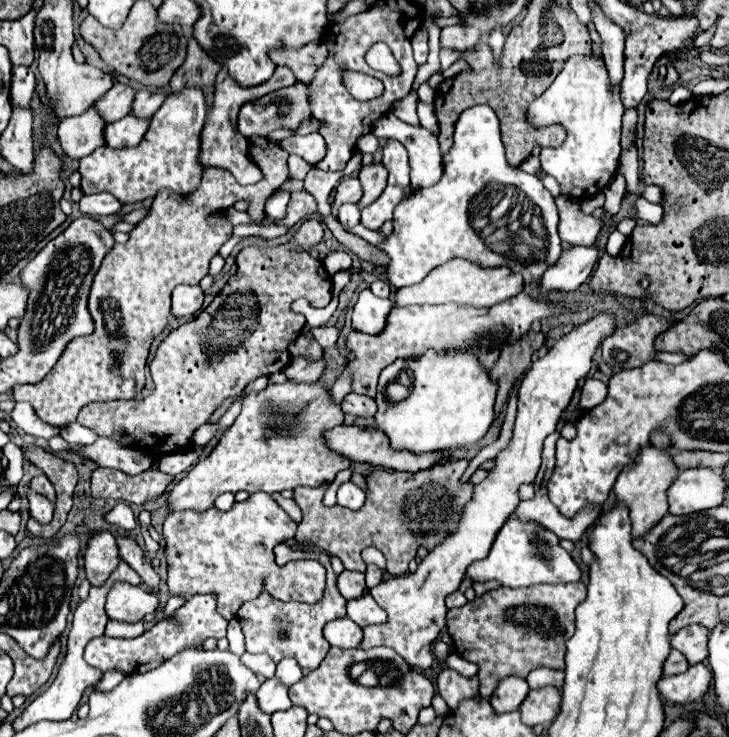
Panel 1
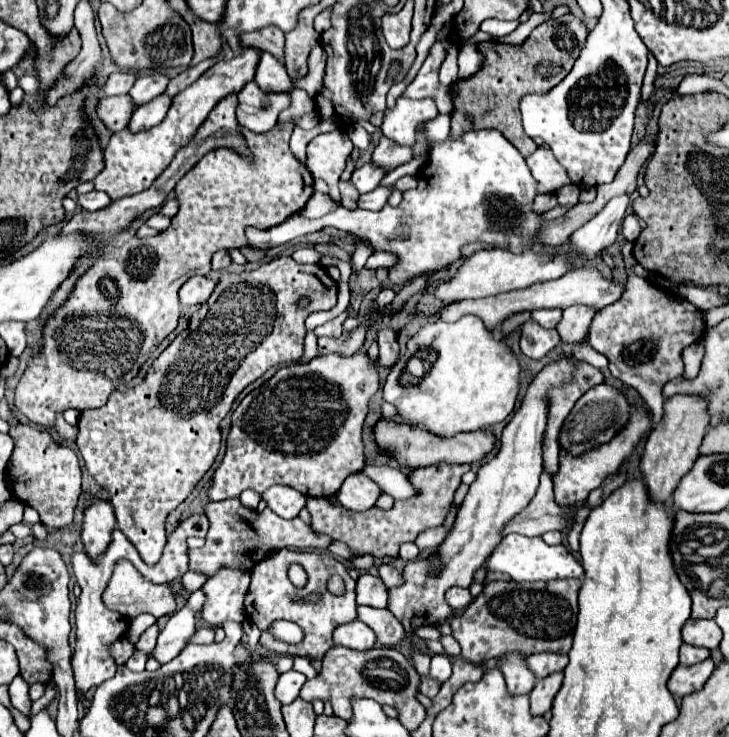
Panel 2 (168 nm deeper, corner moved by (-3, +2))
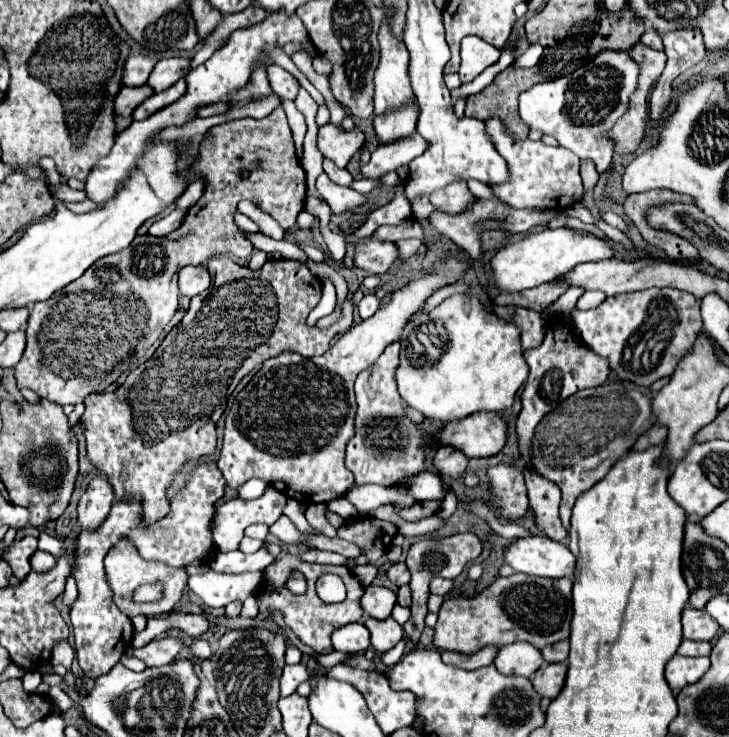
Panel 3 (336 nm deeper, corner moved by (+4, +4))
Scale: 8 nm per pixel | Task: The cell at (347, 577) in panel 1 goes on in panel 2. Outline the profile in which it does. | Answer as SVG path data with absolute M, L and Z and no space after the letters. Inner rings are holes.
M361 574L357 580L357 604L371 608L387 608L389 590L381 578L371 574Z

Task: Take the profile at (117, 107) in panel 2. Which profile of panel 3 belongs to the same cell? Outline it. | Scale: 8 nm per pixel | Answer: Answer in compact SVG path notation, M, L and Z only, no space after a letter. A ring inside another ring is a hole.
M136 86L136 88L120 88L120 92L114 98L114 112L118 116L128 118L136 106L140 106L148 96L152 94L152 90L148 86Z

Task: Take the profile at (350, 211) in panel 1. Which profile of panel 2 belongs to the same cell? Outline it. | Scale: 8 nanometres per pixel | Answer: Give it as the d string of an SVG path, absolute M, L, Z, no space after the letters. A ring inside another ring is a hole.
M341 180L341 182L339 182L339 190L341 190L341 204L343 204L347 210L355 210L355 208L357 208L359 190L351 184L351 180Z

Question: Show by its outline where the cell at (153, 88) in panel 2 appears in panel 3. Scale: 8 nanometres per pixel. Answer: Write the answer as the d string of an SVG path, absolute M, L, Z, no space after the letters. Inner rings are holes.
M164 58L156 64L152 74L146 80L146 86L150 86L154 92L162 92L170 88L176 80L184 78L188 74L188 58Z

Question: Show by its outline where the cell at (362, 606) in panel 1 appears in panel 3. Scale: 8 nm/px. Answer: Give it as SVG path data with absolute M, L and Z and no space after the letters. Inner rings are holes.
M370 616L364 620L364 626L370 632L370 640L372 640L372 648L378 652L388 652L390 648L394 648L394 644L398 640L402 640L404 630L402 626L390 616L388 620L372 620Z

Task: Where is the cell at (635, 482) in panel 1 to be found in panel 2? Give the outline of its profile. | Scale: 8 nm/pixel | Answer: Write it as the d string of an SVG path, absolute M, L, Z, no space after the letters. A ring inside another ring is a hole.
M675 394L665 400L665 414L661 422L651 430L649 440L645 444L645 454L641 460L641 474L649 488L651 500L669 502L675 486L691 470L695 460L699 458L701 440L709 428L709 414L707 414L709 400L699 394Z

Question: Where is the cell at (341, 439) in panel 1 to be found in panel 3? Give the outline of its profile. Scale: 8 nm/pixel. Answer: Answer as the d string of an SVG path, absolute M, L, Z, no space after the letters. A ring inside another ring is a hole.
M476 412L460 422L446 424L434 436L440 440L440 444L452 446L452 448L464 452L466 458L486 458L486 456L494 456L496 452L502 450L502 446L506 442L506 424L502 422L498 412Z

